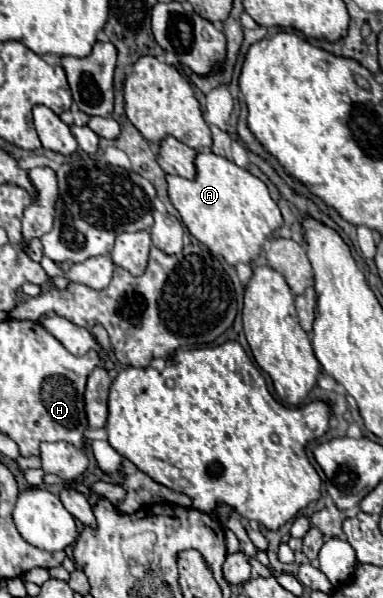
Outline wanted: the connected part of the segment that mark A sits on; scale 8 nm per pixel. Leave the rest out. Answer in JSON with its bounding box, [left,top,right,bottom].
[167,151,283,265]

